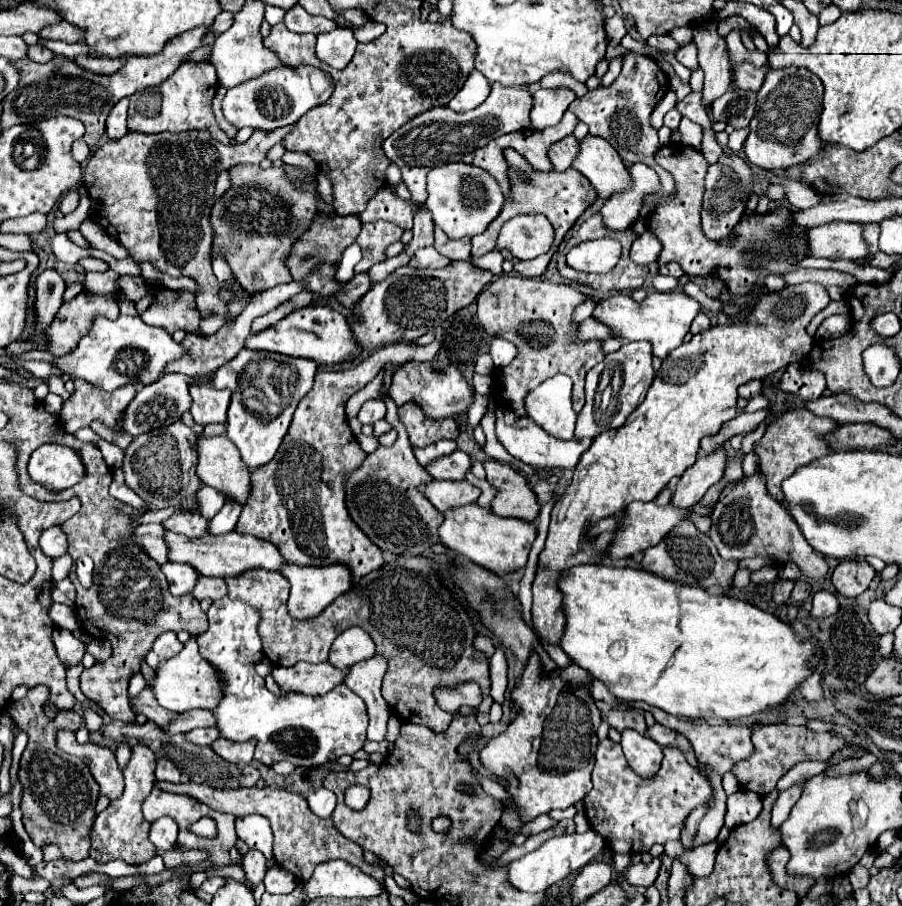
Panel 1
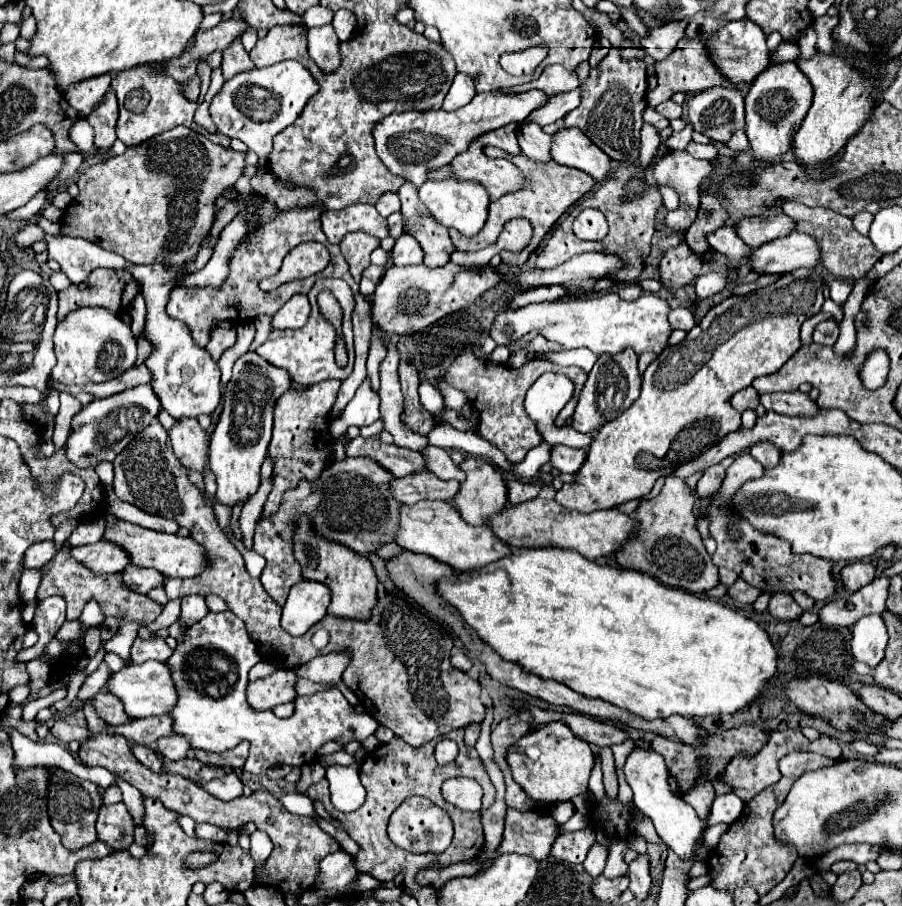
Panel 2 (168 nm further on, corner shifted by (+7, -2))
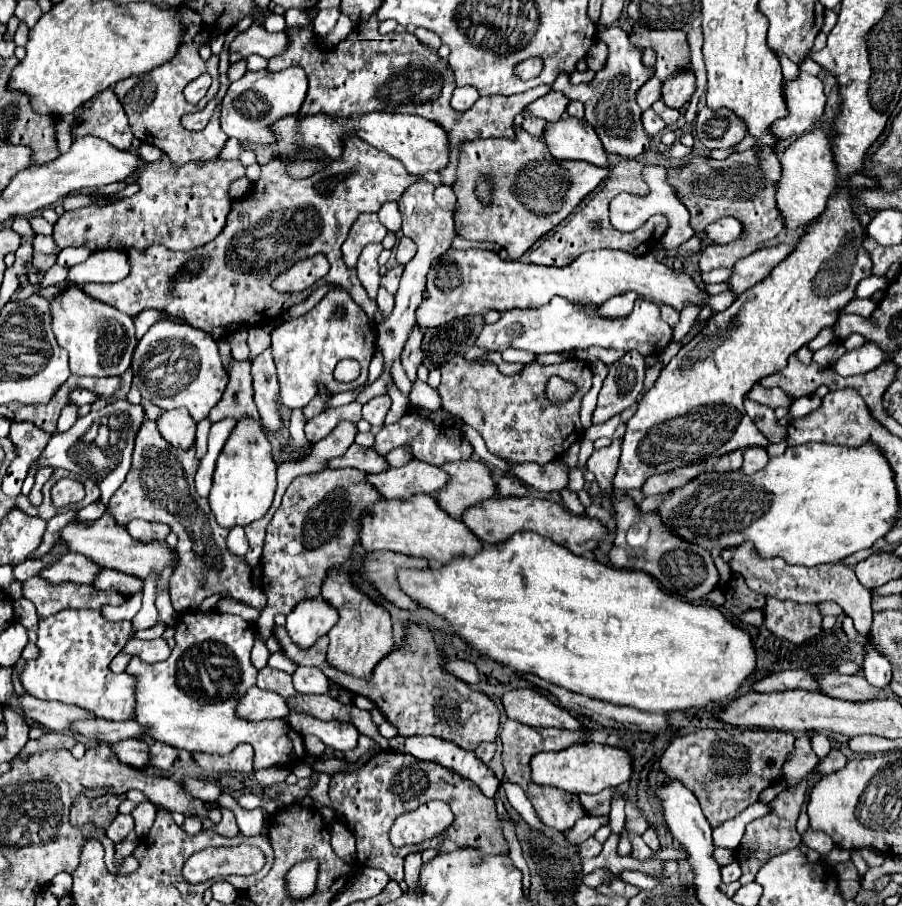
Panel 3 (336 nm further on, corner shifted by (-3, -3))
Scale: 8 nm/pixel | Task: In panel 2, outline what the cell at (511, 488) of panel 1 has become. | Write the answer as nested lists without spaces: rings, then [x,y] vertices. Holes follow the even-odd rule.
[[[468,457],[464,465],[466,481],[454,499],[454,507],[470,525],[486,525],[492,513],[508,507],[508,487],[498,469],[480,457]]]

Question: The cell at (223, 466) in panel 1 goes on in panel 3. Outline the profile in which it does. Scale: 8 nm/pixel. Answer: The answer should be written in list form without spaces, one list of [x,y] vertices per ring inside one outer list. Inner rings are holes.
[[[176,408],[176,410],[164,410],[158,418],[158,432],[162,438],[182,450],[188,450],[194,440],[196,440],[196,422],[188,414],[186,408]]]

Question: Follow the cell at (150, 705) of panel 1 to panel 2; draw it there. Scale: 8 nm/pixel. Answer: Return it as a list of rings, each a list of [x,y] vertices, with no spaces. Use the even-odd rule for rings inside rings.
[[[100,691],[90,701],[94,701],[98,715],[110,725],[124,725],[124,721],[132,721],[132,717],[124,713],[124,705],[120,705],[120,699],[112,697],[112,693]]]

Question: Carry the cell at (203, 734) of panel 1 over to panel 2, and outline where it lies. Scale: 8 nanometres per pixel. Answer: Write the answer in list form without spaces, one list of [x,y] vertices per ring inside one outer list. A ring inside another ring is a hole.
[[[176,733],[168,735],[168,737],[160,737],[160,741],[156,741],[156,745],[154,745],[156,753],[160,751],[164,757],[168,757],[172,761],[184,759],[190,749],[192,749],[192,745],[188,745],[188,741],[184,741],[184,737],[176,737]]]

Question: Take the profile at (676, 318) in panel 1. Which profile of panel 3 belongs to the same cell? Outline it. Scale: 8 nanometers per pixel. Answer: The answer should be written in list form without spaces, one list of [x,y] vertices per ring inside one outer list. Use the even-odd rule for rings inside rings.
[[[552,298],[550,304],[540,308],[514,308],[506,310],[498,322],[486,324],[476,338],[476,346],[486,352],[502,352],[506,348],[528,350],[534,354],[546,352],[574,352],[578,348],[602,346],[614,350],[638,350],[642,356],[658,356],[672,340],[672,328],[660,318],[660,310],[654,302],[638,298],[628,318],[608,320],[594,314],[594,308],[582,308],[570,304],[564,298]]]

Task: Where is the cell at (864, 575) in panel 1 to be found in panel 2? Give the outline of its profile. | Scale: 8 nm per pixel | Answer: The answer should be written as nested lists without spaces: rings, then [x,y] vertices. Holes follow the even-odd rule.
[[[858,561],[858,563],[848,563],[846,567],[842,567],[840,581],[846,591],[854,593],[854,591],[862,589],[864,585],[868,585],[874,579],[874,575],[876,575],[874,565],[866,563],[866,561]]]

